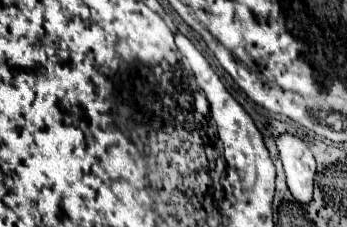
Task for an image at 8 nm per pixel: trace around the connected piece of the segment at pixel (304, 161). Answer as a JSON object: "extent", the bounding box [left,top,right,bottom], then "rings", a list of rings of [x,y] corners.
{"extent":[276,134,316,204],"rings":[[[280,134],[276,138],[276,146],[280,152],[280,160],[286,170],[288,188],[292,196],[306,204],[312,200],[314,176],[316,176],[316,160],[308,148],[308,144],[292,134]]]}

